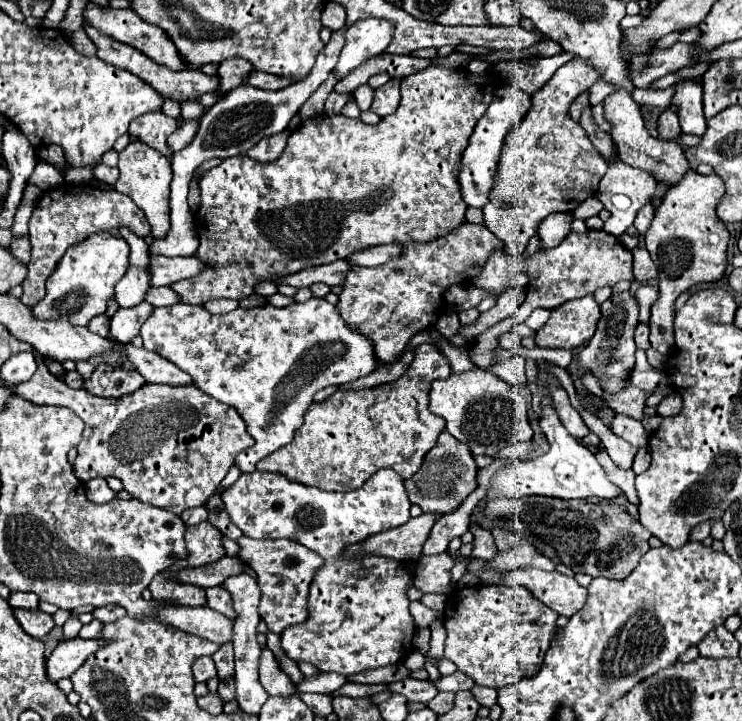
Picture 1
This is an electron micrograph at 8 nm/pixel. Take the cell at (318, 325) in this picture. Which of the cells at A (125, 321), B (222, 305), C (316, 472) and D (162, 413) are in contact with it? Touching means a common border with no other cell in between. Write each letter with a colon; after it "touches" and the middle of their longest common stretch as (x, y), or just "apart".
A: touches (145, 320)
B: touches (219, 313)
C: touches (289, 442)
D: touches (236, 412)

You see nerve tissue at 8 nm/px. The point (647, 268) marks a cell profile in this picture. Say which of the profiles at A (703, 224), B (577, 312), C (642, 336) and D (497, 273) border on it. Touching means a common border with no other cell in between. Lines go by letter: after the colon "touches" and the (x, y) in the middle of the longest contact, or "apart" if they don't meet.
A: touches (652, 261)
B: apart
C: apart
D: touches (632, 265)

